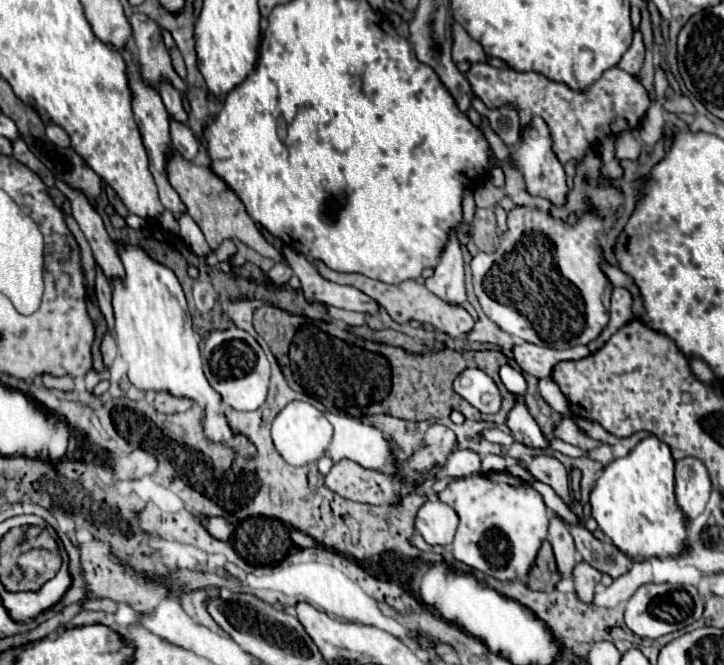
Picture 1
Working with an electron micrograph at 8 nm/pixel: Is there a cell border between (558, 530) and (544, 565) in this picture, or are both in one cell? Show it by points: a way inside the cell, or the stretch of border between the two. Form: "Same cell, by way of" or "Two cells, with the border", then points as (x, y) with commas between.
Two cells, with the border (547, 540), (550, 542), (550, 545), (552, 546), (553, 554), (555, 557), (555, 564), (557, 565), (558, 573), (561, 578)

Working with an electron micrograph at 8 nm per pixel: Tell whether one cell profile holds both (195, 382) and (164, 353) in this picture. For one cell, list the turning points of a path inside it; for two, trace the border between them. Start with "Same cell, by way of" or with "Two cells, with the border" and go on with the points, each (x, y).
Same cell, by way of (183, 376)

